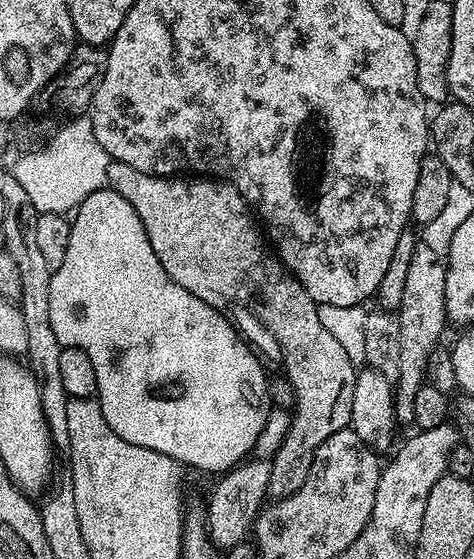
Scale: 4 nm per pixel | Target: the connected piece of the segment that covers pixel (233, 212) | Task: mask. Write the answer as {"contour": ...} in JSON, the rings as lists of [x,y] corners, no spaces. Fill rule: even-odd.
{"contour":[[[118,160],[109,161],[105,182],[115,194],[131,202],[135,214],[139,214],[139,222],[143,222],[143,230],[147,230],[155,258],[163,262],[163,270],[167,270],[172,280],[220,312],[270,365],[278,364],[281,367],[278,369],[291,382],[295,415],[287,430],[287,438],[283,438],[283,446],[269,460],[267,482],[270,501],[291,498],[291,494],[307,482],[307,474],[311,474],[313,452],[319,450],[331,434],[350,427],[351,397],[355,395],[358,369],[335,337],[323,330],[323,322],[319,322],[317,313],[319,305],[271,251],[254,213],[234,184],[216,178],[152,176]]]}

